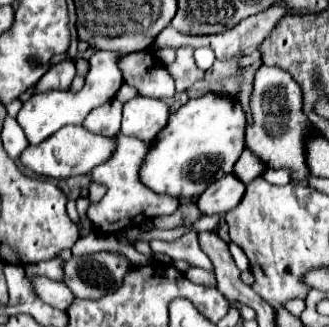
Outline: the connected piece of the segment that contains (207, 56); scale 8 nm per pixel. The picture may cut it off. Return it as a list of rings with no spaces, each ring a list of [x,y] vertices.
[[[207,47],[195,49],[195,63],[197,63],[197,67],[199,67],[199,69],[203,69],[203,71],[211,69],[213,61],[215,61],[215,53],[213,53],[211,49],[207,49]]]

